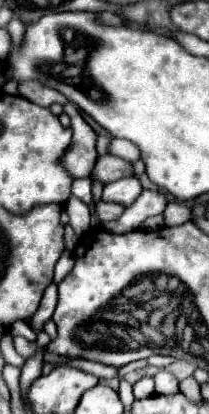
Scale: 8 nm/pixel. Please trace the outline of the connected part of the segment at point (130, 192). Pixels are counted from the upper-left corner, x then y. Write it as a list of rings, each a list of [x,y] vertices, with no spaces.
[[[127,176],[127,178],[121,178],[117,182],[105,184],[103,200],[117,202],[117,204],[123,204],[123,206],[131,206],[139,198],[141,192],[143,192],[143,188],[141,188],[139,180],[135,176]]]

